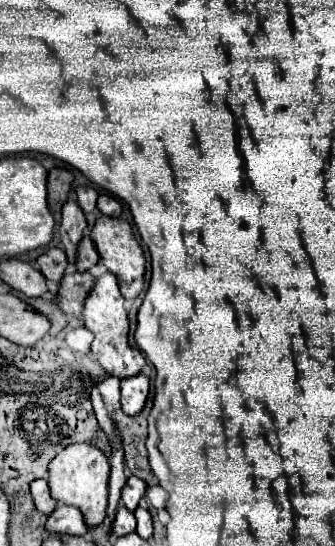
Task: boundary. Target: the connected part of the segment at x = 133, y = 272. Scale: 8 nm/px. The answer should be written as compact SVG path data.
M100 195L98 197L98 209L104 215L96 221L90 237L92 237L92 241L94 241L94 245L100 253L100 261L104 263L104 267L110 273L116 275L124 299L136 299L140 295L142 287L144 287L144 273L146 273L146 259L144 259L144 253L142 253L142 247L138 245L138 241L132 233L132 227L126 221L114 219L114 217L120 217L120 213L122 213L122 207L120 207L118 199L114 199L112 195Z

